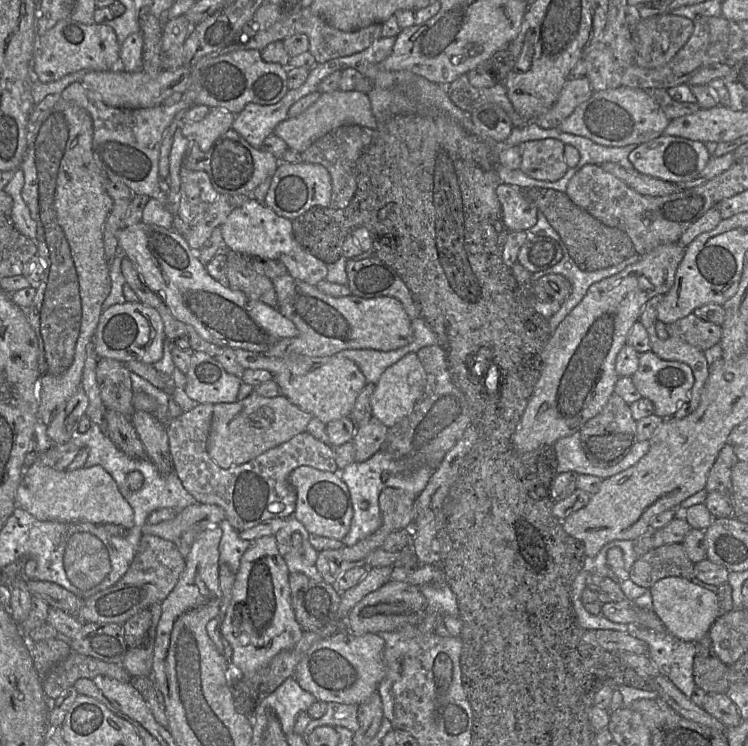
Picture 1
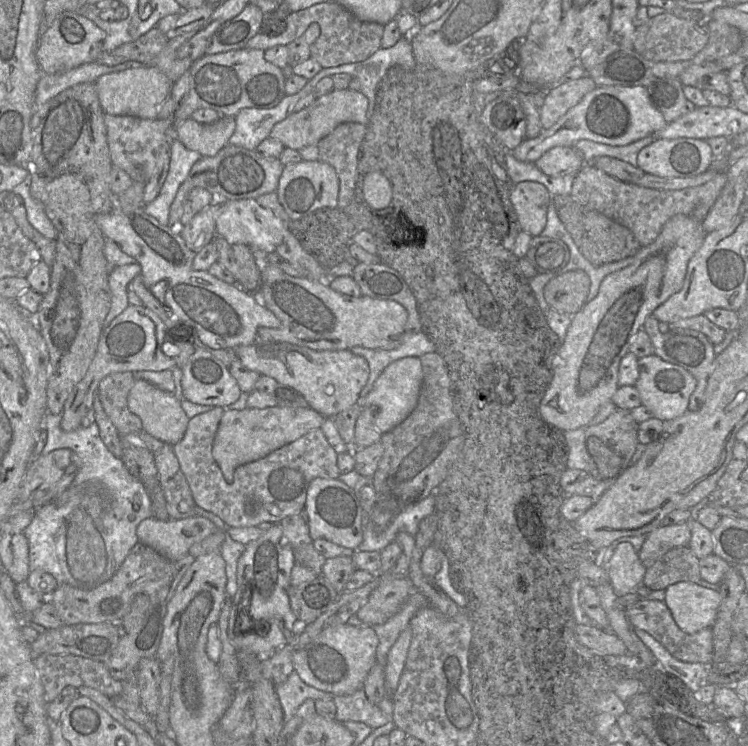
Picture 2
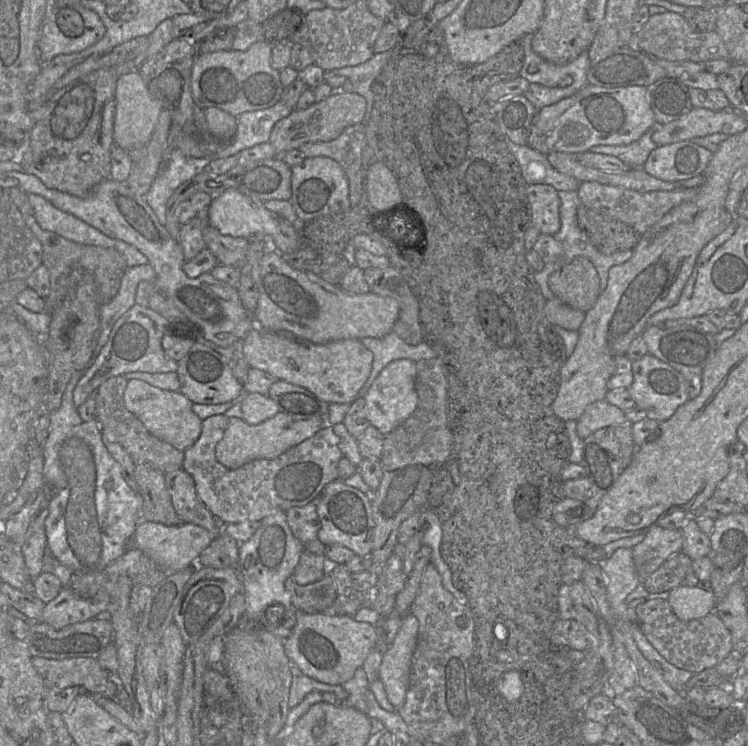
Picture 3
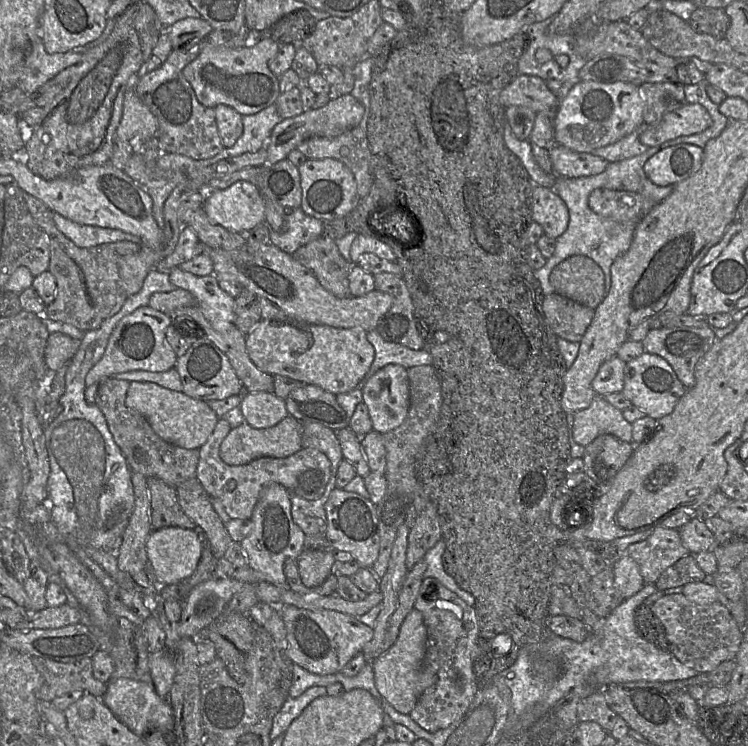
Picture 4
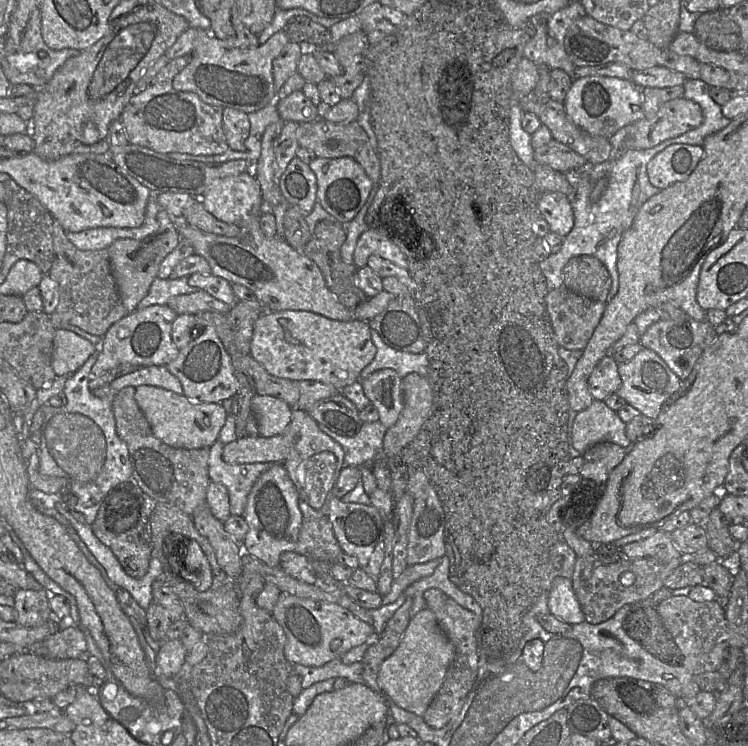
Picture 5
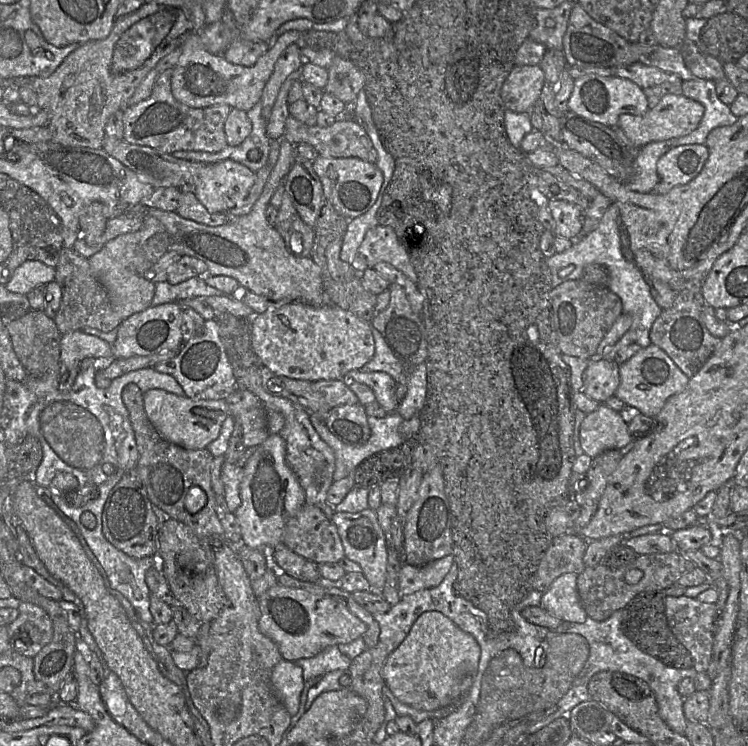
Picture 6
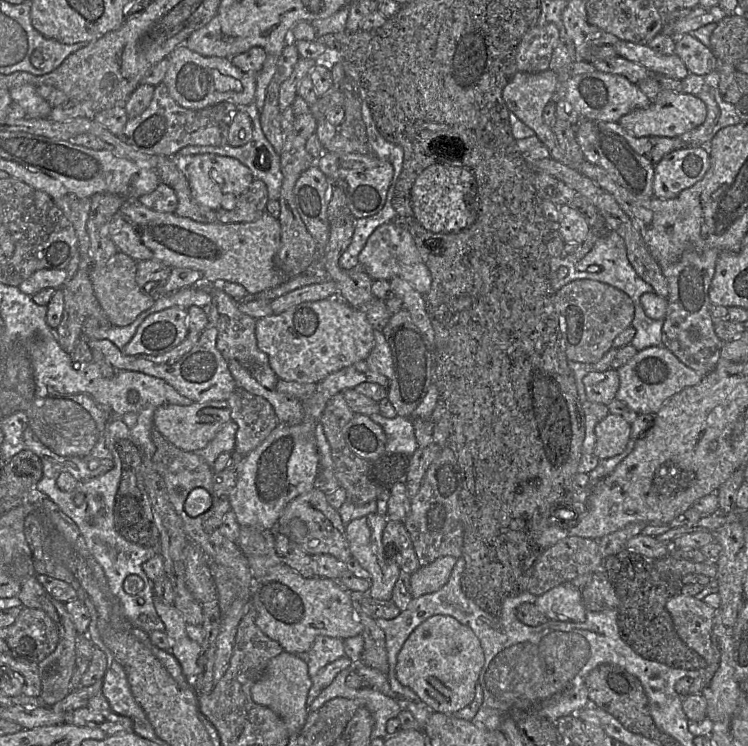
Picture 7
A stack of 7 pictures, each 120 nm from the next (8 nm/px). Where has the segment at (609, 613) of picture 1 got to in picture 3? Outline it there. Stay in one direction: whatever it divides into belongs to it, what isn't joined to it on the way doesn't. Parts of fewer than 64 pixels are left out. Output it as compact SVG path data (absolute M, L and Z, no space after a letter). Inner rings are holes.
M663 599L646 600L635 610L635 621L653 647L677 668L698 674L715 668L732 651L731 633L717 613L690 621L680 620L669 602Z

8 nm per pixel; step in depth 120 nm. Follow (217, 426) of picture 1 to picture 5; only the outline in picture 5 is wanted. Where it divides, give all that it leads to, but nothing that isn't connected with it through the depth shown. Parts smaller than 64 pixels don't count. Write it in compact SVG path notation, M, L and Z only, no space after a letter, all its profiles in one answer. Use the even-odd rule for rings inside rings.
M283 434L272 437L242 436L224 445L222 458L228 464L282 463L288 455Z

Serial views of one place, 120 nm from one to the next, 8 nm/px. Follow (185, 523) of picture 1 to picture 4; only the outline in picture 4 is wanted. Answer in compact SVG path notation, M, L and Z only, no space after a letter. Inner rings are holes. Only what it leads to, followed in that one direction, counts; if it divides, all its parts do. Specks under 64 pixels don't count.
M166 527L152 530L146 542L147 558L157 585L179 584L196 571L205 542L192 529Z

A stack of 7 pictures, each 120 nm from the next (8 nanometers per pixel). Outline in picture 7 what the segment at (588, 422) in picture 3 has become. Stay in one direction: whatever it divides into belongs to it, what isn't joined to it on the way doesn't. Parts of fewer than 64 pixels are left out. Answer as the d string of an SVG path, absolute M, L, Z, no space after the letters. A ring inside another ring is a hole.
M609 413L595 425L593 454L598 459L611 458L623 451L630 434L630 424L621 415Z

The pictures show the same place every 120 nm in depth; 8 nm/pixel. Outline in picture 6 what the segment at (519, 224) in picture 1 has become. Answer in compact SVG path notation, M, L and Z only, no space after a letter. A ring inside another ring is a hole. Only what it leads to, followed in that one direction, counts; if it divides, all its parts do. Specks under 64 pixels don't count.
M550 200L547 207L555 222L555 236L570 240L581 236L583 211L577 205L564 200Z

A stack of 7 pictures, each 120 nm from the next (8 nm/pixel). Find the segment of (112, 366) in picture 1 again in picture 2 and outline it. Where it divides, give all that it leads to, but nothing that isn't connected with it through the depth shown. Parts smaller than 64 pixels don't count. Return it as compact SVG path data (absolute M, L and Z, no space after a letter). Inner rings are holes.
M130 371L109 374L100 381L97 394L119 435L133 439L154 453L165 443L146 432L140 418L128 408L128 394L134 381Z

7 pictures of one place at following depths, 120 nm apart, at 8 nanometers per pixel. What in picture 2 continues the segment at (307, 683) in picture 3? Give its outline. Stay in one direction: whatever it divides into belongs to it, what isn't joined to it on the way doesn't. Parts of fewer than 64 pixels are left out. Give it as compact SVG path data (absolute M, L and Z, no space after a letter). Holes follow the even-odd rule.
M295 670L284 683L276 686L276 694L283 709L284 724L292 718L305 700L333 700L335 697L329 692L306 684Z

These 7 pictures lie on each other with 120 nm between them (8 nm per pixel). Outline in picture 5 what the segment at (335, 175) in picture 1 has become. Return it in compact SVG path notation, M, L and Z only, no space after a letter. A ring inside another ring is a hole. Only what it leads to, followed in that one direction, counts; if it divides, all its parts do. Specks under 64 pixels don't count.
M325 119L299 123L296 138L300 147L312 151L317 158L353 158L364 169L373 184L380 186L380 161L365 130L358 122L334 123Z

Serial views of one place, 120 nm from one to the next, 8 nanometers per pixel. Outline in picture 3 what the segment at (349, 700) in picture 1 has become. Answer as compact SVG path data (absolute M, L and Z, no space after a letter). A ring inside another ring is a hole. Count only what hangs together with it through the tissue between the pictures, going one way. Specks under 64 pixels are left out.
M297 613L296 624L291 635L284 640L284 648L292 665L297 666L306 676L331 685L343 685L361 667L369 652L377 644L375 626L367 622L357 622L347 615L326 613Z

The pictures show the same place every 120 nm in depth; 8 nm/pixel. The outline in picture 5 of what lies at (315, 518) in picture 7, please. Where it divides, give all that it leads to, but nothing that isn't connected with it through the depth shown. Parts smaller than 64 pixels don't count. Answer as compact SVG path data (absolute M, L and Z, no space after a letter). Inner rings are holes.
M328 517L318 519L303 518L294 552L306 556L310 560L322 560L332 564L338 564L335 562L335 559L342 550L335 538L332 525Z

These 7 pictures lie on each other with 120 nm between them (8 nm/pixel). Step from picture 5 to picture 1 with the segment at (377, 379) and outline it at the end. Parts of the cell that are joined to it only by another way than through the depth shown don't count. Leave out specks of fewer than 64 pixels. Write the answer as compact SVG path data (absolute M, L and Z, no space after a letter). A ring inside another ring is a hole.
M409 353L388 367L380 376L371 396L372 415L388 428L396 425L413 409L426 384L426 373L416 353Z

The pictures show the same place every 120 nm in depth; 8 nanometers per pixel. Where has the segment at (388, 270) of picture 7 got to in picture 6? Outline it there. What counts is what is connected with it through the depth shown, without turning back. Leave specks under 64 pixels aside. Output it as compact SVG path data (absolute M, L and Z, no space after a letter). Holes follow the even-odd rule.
M378 224L366 232L351 267L357 273L362 273L379 262L391 264L417 284L417 275L398 235L393 228Z

